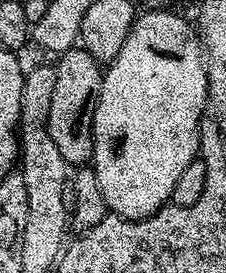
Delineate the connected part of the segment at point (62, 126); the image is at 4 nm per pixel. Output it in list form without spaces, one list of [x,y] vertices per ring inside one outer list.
[[[81,46],[69,48],[66,52],[58,53],[56,60],[59,61],[54,61],[53,67],[57,74],[57,86],[53,89],[53,99],[49,101],[49,126],[47,127],[49,130],[49,138],[53,138],[54,144],[57,145],[57,150],[61,153],[61,158],[65,158],[65,162],[68,166],[83,166],[95,155],[95,143],[93,142],[93,114],[95,113],[95,107],[97,106],[99,95],[101,94],[101,82],[103,81],[104,69],[101,67],[99,61],[93,58],[93,54],[89,54]]]

